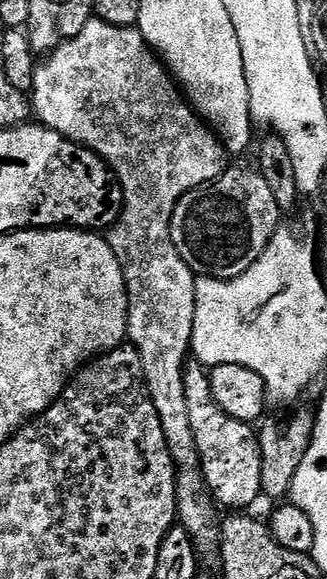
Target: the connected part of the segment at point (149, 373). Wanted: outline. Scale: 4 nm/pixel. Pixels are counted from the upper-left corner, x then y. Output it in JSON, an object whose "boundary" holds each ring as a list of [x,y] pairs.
{"boundary":[[[92,18],[71,40],[45,57],[34,69],[32,89],[32,112],[46,127],[56,130],[69,140],[92,149],[105,160],[110,171],[122,187],[122,212],[118,221],[109,229],[108,239],[112,254],[120,262],[126,279],[126,293],[130,309],[126,330],[129,343],[137,352],[146,388],[160,414],[160,426],[168,442],[168,450],[174,459],[178,482],[178,515],[181,527],[194,539],[199,549],[210,548],[220,540],[220,515],[207,487],[206,479],[199,471],[196,438],[192,438],[192,426],[188,423],[188,402],[184,402],[184,370],[191,355],[190,339],[196,314],[196,279],[194,271],[176,254],[172,246],[170,223],[176,210],[176,202],[193,188],[209,186],[226,171],[228,153],[222,141],[204,123],[201,116],[190,107],[165,64],[152,51],[137,27],[120,28],[108,22]]]}

